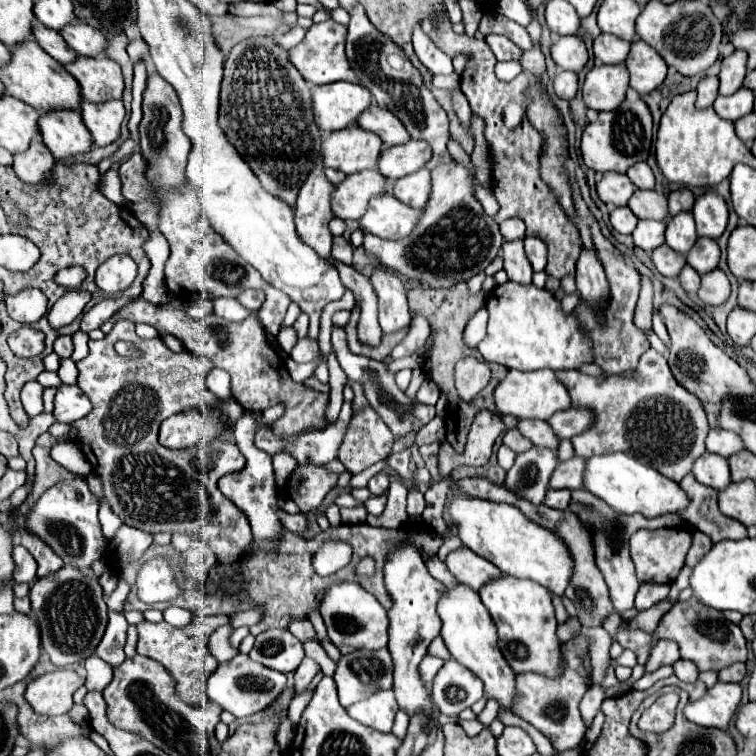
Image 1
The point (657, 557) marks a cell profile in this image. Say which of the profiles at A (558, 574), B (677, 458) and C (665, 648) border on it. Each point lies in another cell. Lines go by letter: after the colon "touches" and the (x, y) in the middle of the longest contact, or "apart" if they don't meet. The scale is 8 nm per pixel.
A: apart
B: apart
C: apart

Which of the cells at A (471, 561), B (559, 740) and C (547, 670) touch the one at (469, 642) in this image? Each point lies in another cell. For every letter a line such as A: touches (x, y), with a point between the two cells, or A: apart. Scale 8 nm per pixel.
A: touches (469, 587)
B: touches (516, 691)
C: touches (497, 634)

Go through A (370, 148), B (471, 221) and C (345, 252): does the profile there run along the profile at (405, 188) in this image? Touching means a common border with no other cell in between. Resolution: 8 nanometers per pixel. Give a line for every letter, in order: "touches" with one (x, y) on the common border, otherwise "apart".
A: apart
B: touches (430, 190)
C: apart

